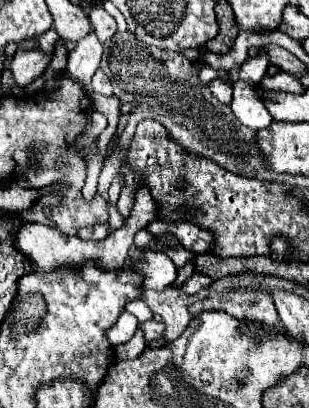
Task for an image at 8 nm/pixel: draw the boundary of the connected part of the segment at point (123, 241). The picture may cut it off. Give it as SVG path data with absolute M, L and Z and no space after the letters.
M138 187L134 197L136 197L134 207L126 223L118 231L112 231L102 241L82 241L78 237L68 237L60 233L58 229L50 229L42 223L28 223L16 233L16 247L20 247L20 251L24 251L24 255L32 259L32 265L36 267L36 271L40 269L48 273L48 271L60 271L64 267L66 269L70 267L70 271L80 271L80 267L86 261L94 261L104 271L120 271L126 267L126 257L130 255L130 249L134 247L136 231L144 229L148 223L152 223L160 215L160 211L156 211L156 203L152 203L152 195L148 187Z

